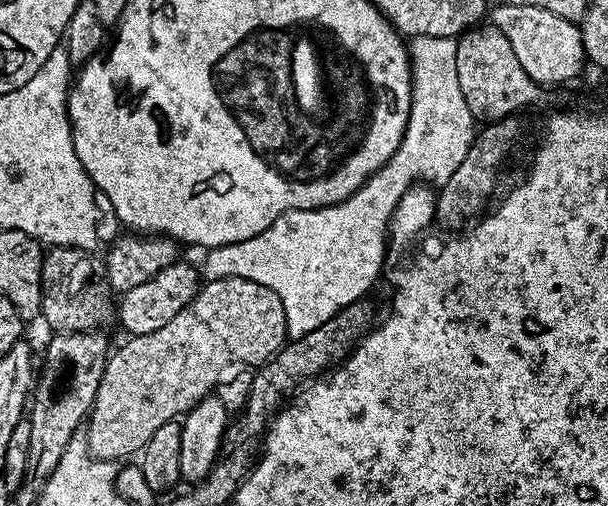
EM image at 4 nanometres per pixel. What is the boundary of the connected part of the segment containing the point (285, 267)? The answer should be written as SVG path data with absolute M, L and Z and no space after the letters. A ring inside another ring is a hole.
M414 37L410 41L410 68L412 71L412 105L408 109L406 131L398 151L370 180L363 182L354 195L337 205L323 205L321 209L295 209L286 211L266 231L246 239L242 243L230 243L214 247L203 254L202 277L204 281L214 279L250 279L250 283L262 283L270 287L278 299L282 299L282 311L286 311L288 337L301 337L314 327L322 327L336 313L341 313L348 305L361 300L364 292L376 281L386 265L384 252L390 249L390 226L392 216L406 191L417 183L427 183L439 187L458 171L466 151L470 151L472 140L478 132L478 121L472 117L466 100L462 97L457 78L457 38L454 37Z

